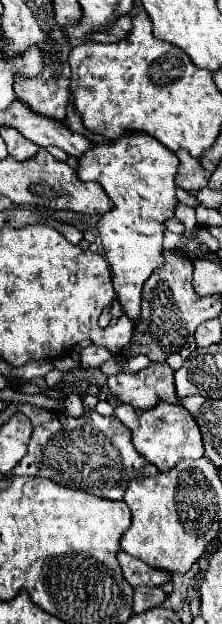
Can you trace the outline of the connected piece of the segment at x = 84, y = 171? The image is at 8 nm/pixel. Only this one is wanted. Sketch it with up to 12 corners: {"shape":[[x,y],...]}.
{"shape":[[152,136],[92,142],[78,178],[114,202],[98,232],[132,322],[164,266],[178,158]]}

